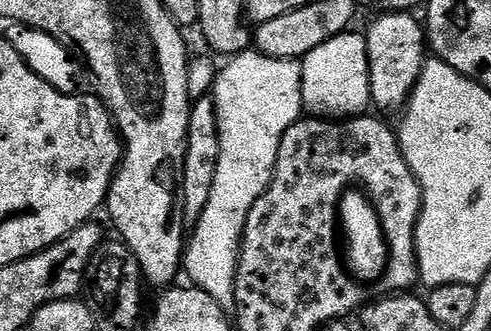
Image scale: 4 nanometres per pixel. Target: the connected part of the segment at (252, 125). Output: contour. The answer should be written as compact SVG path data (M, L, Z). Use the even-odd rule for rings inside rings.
M255 49L243 51L242 54L229 58L228 63L219 68L216 77L216 86L214 88L214 100L216 105L217 129L220 131L221 153L218 157L217 172L214 173L213 189L210 190L209 201L201 213L201 219L195 228L190 231L190 238L187 240L184 249L184 262L182 264L183 274L189 275L191 282L199 287L201 291L210 293L210 297L214 297L214 301L218 301L218 305L223 311L232 313L236 310L236 298L234 297L234 289L236 288L236 266L240 264L240 243L244 239L244 226L250 217L250 209L254 209L254 201L258 201L258 197L262 197L262 193L270 185L273 173L276 172L276 162L278 161L278 145L282 145L282 137L286 133L286 129L290 129L298 120L302 118L304 111L304 102L302 101L302 69L300 63L294 59L275 59L274 57L266 57Z

